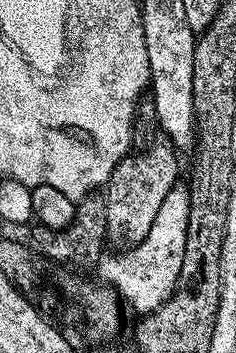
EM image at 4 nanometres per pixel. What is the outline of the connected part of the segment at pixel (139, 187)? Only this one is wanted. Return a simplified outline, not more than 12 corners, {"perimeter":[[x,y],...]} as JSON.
{"perimeter":[[174,145],[115,164],[107,237],[130,247],[180,180]]}

